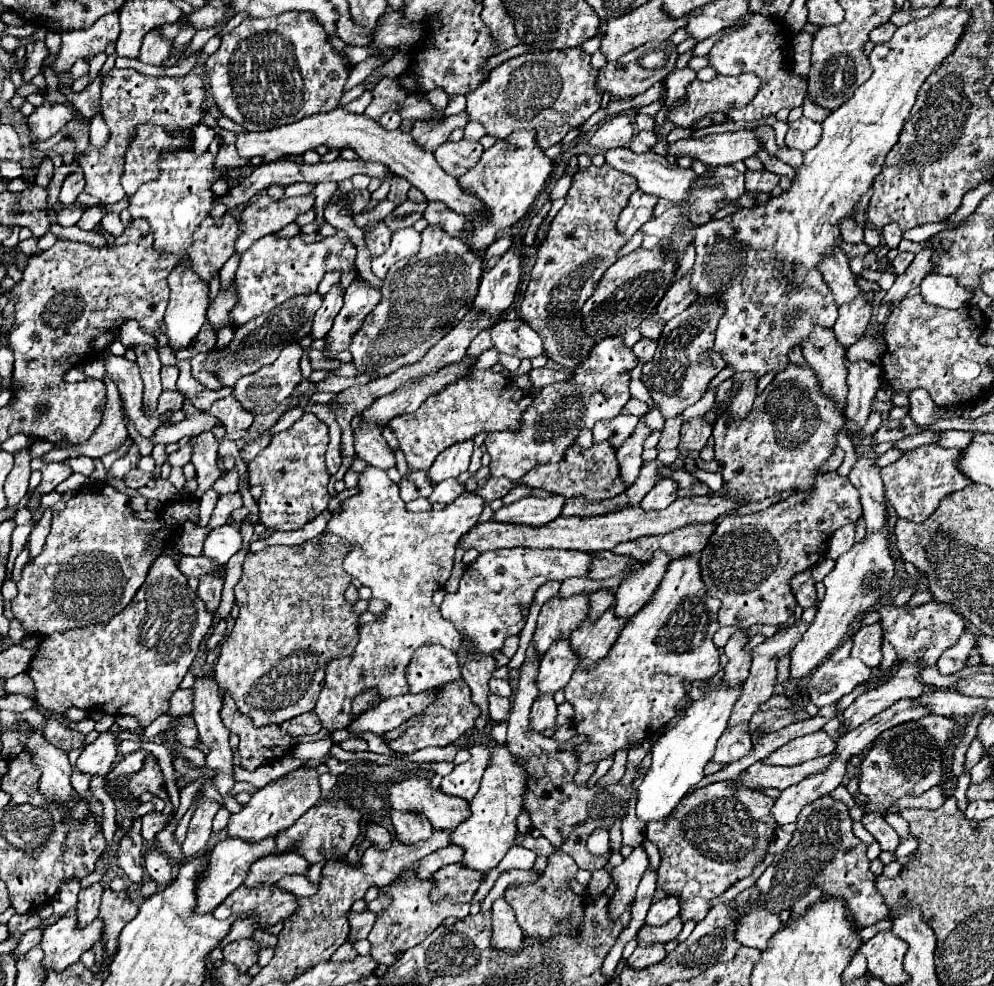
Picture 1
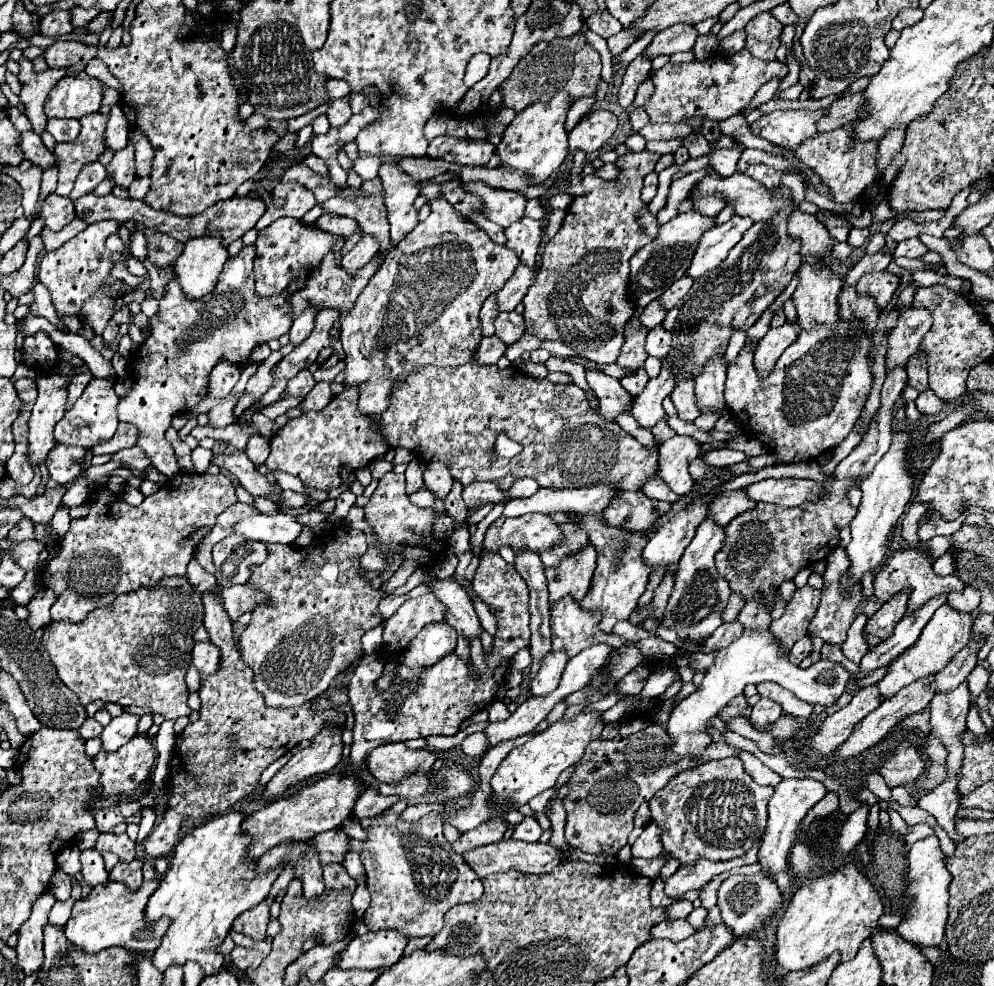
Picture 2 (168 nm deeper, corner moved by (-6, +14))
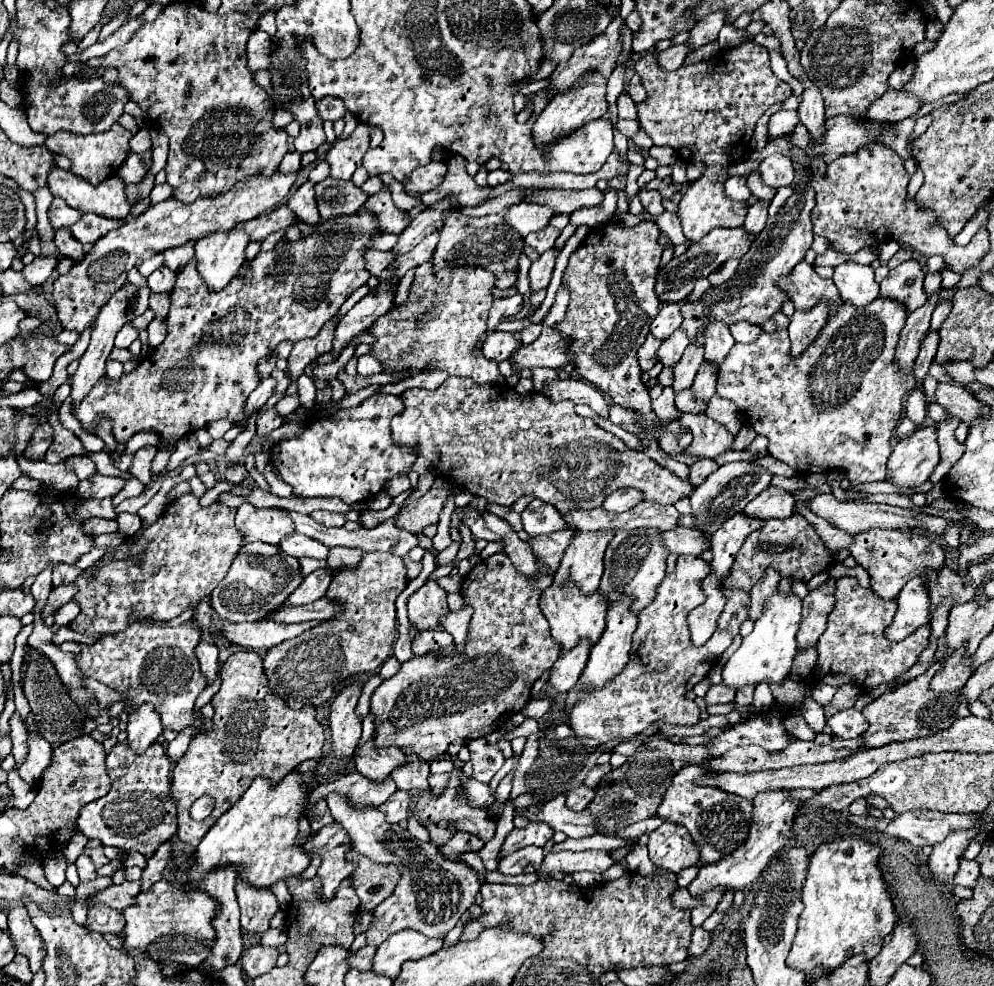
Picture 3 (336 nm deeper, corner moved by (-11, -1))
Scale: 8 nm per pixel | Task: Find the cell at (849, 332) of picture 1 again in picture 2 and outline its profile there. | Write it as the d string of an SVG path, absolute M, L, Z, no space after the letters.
M871 272L871 274L863 274L857 282L857 294L867 294L875 300L877 308L885 308L891 302L893 292L899 286L899 276L891 274L891 272Z

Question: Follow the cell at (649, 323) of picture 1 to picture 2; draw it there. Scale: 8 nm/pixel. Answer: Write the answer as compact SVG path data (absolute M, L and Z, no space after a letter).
M683 276L679 282L675 282L673 286L669 286L669 288L659 296L659 306L661 306L663 310L669 310L671 306L675 306L675 304L689 292L691 284L693 284L693 280L687 280L687 278Z

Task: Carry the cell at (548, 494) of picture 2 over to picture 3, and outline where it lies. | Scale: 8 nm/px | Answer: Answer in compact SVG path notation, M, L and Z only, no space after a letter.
M618 489L612 495L608 495L608 499L604 501L604 509L612 511L612 513L622 513L628 511L632 507L636 507L636 503L642 503L644 495L638 489Z

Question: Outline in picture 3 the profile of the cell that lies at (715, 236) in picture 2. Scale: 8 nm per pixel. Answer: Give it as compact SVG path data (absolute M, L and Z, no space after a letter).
M756 201L750 207L748 217L746 217L746 223L744 223L744 227L748 227L748 231L760 233L764 229L766 219L768 219L768 205L770 205L770 201Z

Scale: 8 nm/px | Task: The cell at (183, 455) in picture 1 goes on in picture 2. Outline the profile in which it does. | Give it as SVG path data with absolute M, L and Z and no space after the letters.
M229 396L223 404L209 410L209 426L211 428L225 428L225 426L233 424L233 406L235 406L237 398L239 396Z

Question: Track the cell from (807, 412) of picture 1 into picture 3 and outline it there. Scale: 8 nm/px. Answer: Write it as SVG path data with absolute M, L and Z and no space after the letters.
M878 297L866 307L854 307L842 301L816 341L798 357L788 355L786 329L774 333L762 331L752 343L736 343L726 355L718 373L718 395L732 399L738 411L752 423L754 431L768 437L768 453L788 463L798 473L810 475L844 469L850 485L886 481L886 463L892 453L892 429L900 421L906 393L916 387L914 375L900 373L894 363L898 333L904 327L906 315L906 307L888 297Z

